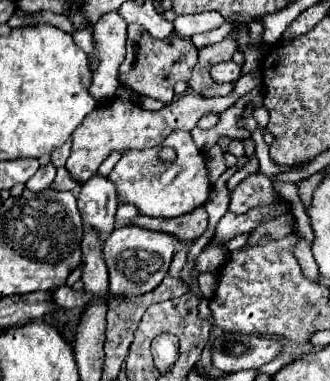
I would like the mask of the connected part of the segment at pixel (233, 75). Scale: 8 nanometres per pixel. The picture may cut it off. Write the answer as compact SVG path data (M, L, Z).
M219 62L211 68L211 78L215 82L237 82L241 78L241 68L235 62Z

